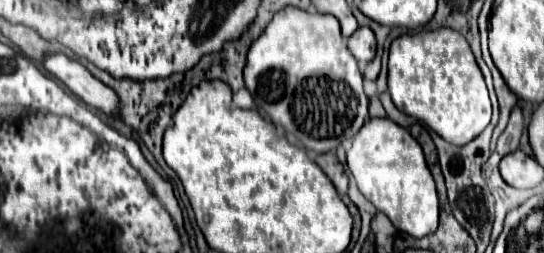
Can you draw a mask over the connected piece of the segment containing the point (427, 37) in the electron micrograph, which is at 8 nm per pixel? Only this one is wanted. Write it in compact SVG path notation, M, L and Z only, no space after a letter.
M438 27L418 35L402 35L390 45L388 91L394 105L426 123L444 141L466 145L490 123L492 105L482 71L468 41L454 29Z

